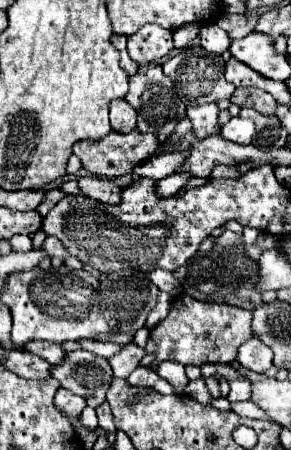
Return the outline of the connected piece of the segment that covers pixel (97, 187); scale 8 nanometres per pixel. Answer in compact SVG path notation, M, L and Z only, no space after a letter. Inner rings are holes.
M87 175L87 177L79 177L77 179L81 193L97 199L97 201L105 201L105 203L119 203L119 193L121 187L115 185L115 181L105 179L105 177L97 177L97 175Z

